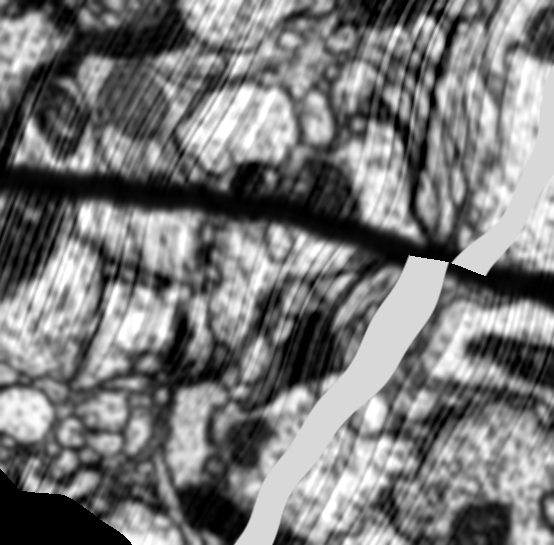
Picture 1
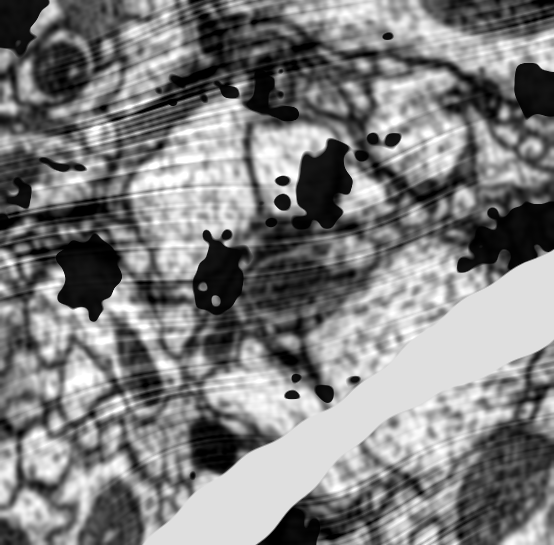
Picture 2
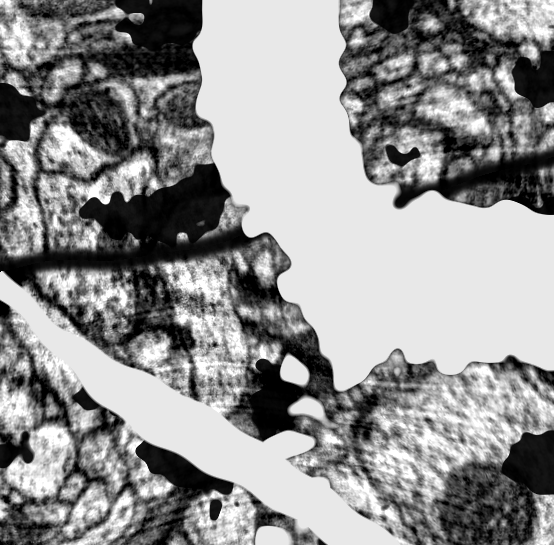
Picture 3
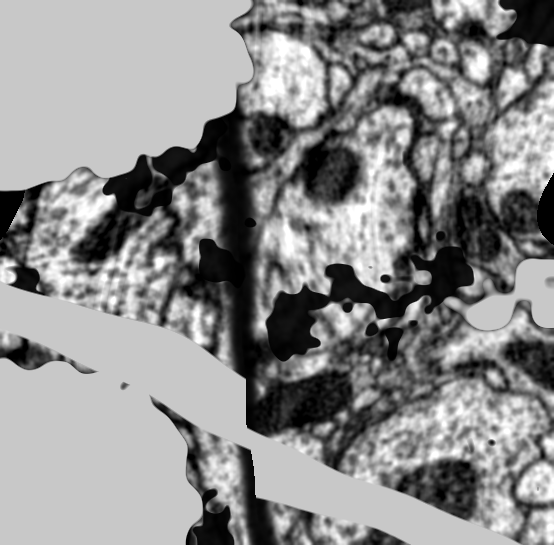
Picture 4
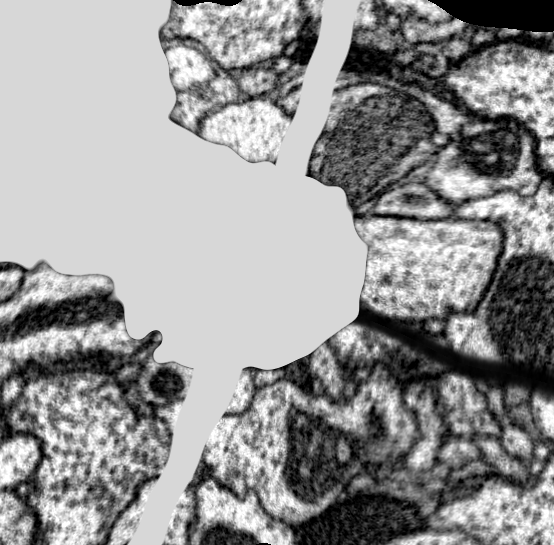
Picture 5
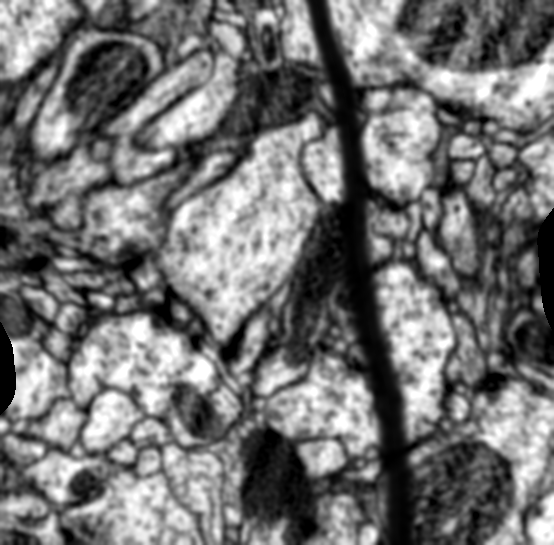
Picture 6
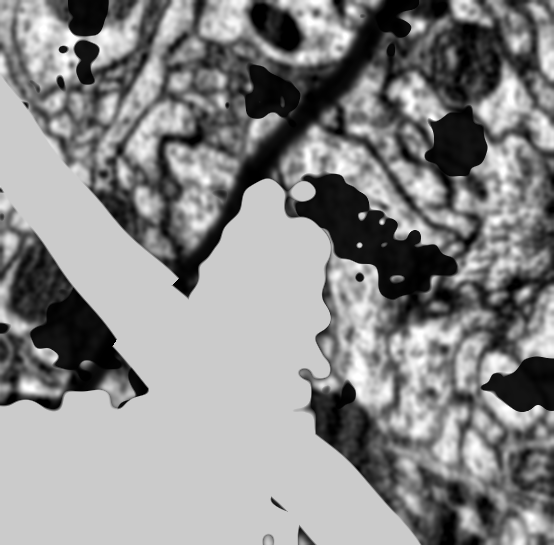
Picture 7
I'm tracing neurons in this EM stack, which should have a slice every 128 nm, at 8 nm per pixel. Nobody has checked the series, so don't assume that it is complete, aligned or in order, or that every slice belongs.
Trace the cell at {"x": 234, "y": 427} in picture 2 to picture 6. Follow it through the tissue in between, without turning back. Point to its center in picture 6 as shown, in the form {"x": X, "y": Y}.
{"x": 322, "y": 458}

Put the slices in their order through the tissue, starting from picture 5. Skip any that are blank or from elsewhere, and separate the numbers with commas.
5, 1, 4, 3, 7, 6, 2

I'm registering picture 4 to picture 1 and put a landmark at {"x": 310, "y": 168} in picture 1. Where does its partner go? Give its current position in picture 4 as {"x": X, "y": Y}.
{"x": 321, "y": 127}

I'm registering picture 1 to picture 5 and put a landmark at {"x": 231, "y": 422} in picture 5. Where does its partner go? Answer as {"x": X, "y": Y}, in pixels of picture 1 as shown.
{"x": 376, "y": 452}

